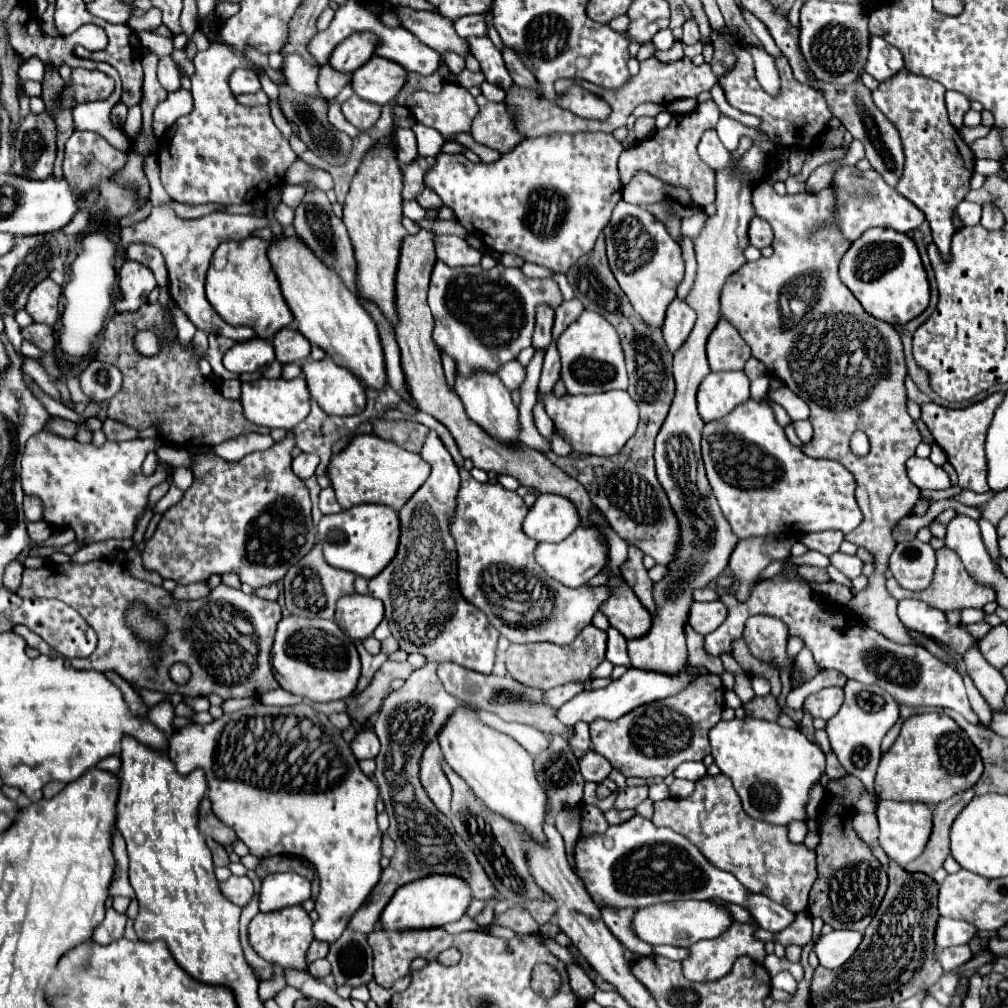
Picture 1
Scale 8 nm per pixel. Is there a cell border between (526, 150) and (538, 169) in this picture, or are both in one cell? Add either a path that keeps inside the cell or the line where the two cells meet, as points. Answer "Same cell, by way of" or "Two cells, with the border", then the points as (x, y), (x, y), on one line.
Same cell, by way of (533, 160)

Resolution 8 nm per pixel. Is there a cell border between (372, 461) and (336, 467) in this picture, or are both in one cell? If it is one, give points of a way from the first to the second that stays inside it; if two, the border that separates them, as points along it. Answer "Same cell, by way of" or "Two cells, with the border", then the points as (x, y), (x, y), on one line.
Same cell, by way of (353, 460)

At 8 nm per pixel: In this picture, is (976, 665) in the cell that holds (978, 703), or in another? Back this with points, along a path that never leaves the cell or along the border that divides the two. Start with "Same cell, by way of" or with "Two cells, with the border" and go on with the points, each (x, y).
Two cells, with the border (967, 674), (973, 680), (975, 687), (981, 692), (981, 695), (992, 710)

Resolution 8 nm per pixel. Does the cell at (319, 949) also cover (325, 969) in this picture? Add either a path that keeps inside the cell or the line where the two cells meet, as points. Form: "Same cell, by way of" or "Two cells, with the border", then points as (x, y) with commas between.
Two cells, with the border (308, 966), (311, 963), (317, 961), (317, 959), (328, 958)

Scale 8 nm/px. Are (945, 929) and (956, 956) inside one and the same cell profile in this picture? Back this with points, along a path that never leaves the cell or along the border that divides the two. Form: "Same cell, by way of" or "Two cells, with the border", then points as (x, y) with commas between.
Two cells, with the border (936, 954), (939, 954), (943, 949), (946, 949), (947, 947), (951, 948), (954, 946), (969, 944)

